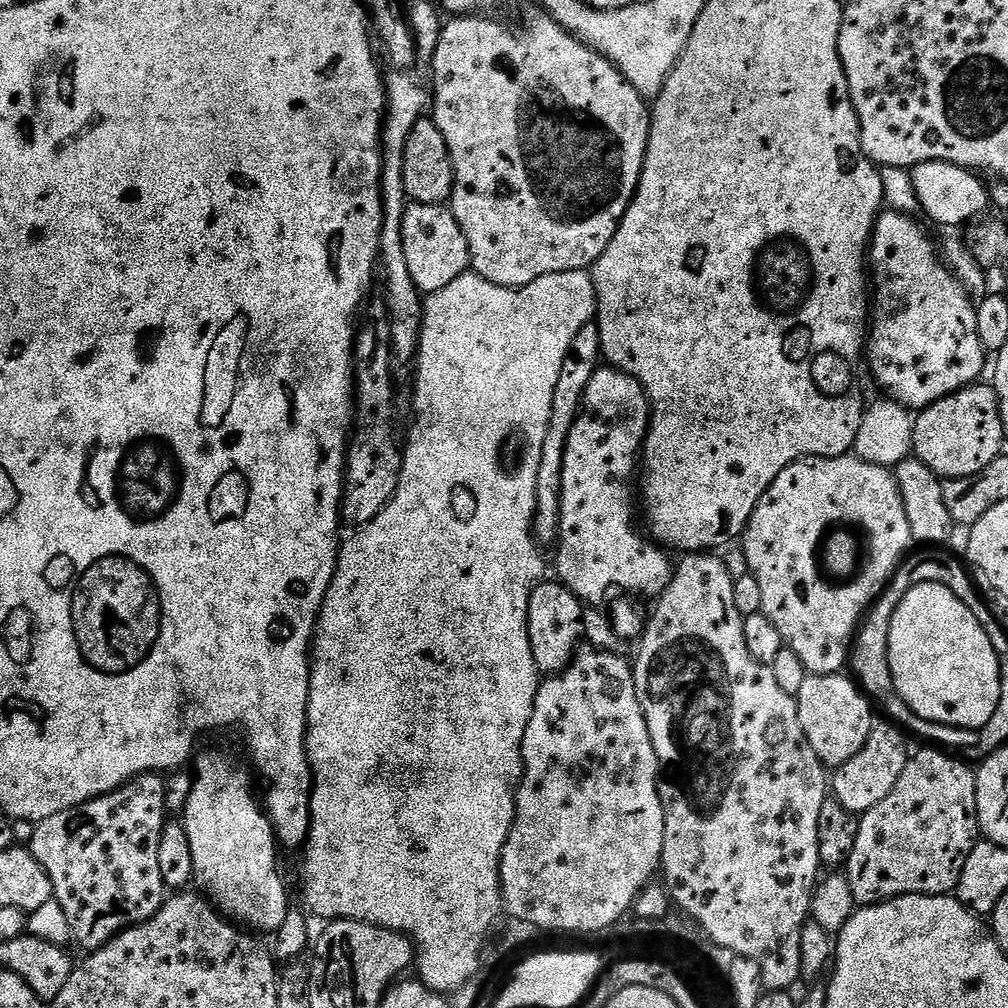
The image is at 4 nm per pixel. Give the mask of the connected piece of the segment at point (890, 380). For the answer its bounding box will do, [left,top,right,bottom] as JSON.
[866,210,986,410]

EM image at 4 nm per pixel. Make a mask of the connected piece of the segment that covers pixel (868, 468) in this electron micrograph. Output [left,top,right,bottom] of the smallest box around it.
[742,454,913,676]

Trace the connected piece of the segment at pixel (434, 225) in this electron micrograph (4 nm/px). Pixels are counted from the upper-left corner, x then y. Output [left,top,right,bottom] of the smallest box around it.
[402,203,469,294]

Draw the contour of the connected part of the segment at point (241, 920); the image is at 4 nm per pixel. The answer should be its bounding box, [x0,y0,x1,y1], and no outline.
[182,756,290,934]

